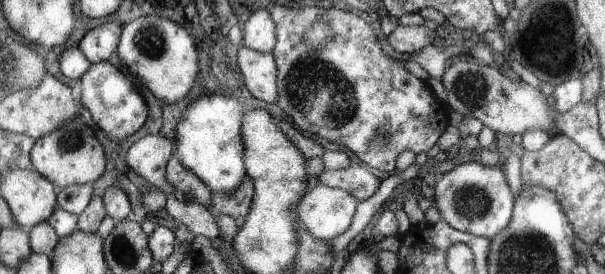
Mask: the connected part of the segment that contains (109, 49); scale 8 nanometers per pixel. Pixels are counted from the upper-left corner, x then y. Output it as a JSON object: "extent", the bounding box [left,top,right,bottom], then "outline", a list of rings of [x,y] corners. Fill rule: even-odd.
{"extent":[78,21,124,64],"outline":[[[109,21],[89,30],[78,45],[92,64],[106,62],[118,51],[124,23]]]}

